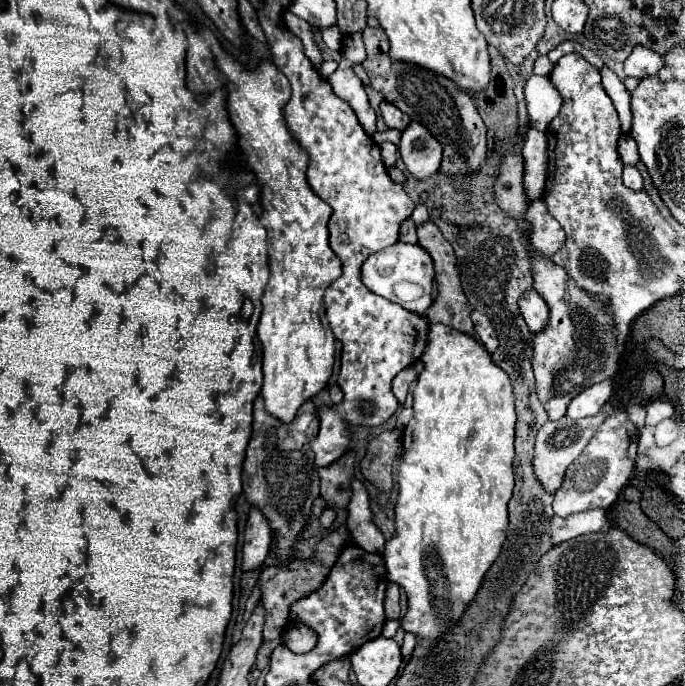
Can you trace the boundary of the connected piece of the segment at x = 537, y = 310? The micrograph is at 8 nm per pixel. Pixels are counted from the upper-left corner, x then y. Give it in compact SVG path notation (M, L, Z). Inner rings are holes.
M525 292L525 296L519 300L519 308L533 334L545 330L545 326L549 322L549 308L537 292Z

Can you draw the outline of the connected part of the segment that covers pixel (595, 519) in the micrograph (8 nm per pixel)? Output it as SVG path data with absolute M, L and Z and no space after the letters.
M603 508L577 512L577 514L571 514L567 518L553 516L551 540L553 540L553 544L561 544L561 542L577 538L581 534L601 532L607 528L609 528L609 520L607 520L607 512Z

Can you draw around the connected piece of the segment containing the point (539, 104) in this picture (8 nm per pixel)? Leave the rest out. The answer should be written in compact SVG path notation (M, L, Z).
M533 74L525 82L525 102L531 128L541 128L541 132L547 130L549 122L557 116L561 108L561 96L547 76Z

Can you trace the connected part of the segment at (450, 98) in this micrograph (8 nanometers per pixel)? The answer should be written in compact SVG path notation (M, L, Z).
M365 28L363 30L363 40L365 40L365 50L367 50L367 58L363 60L363 68L371 80L371 88L381 92L383 98L391 104L395 104L401 112L405 112L407 116L411 116L411 120L423 124L437 140L439 144L443 146L443 162L441 162L441 168L439 168L439 174L449 178L451 182L459 182L461 186L467 186L469 184L469 174L475 174L479 172L479 168L485 164L487 160L487 128L473 104L473 98L469 98L469 94L465 92L459 92L459 88L443 78L443 76L437 76L429 70L423 70L415 64L407 64L407 62L391 62L387 52L389 52L389 40L385 36L385 32L381 28Z

